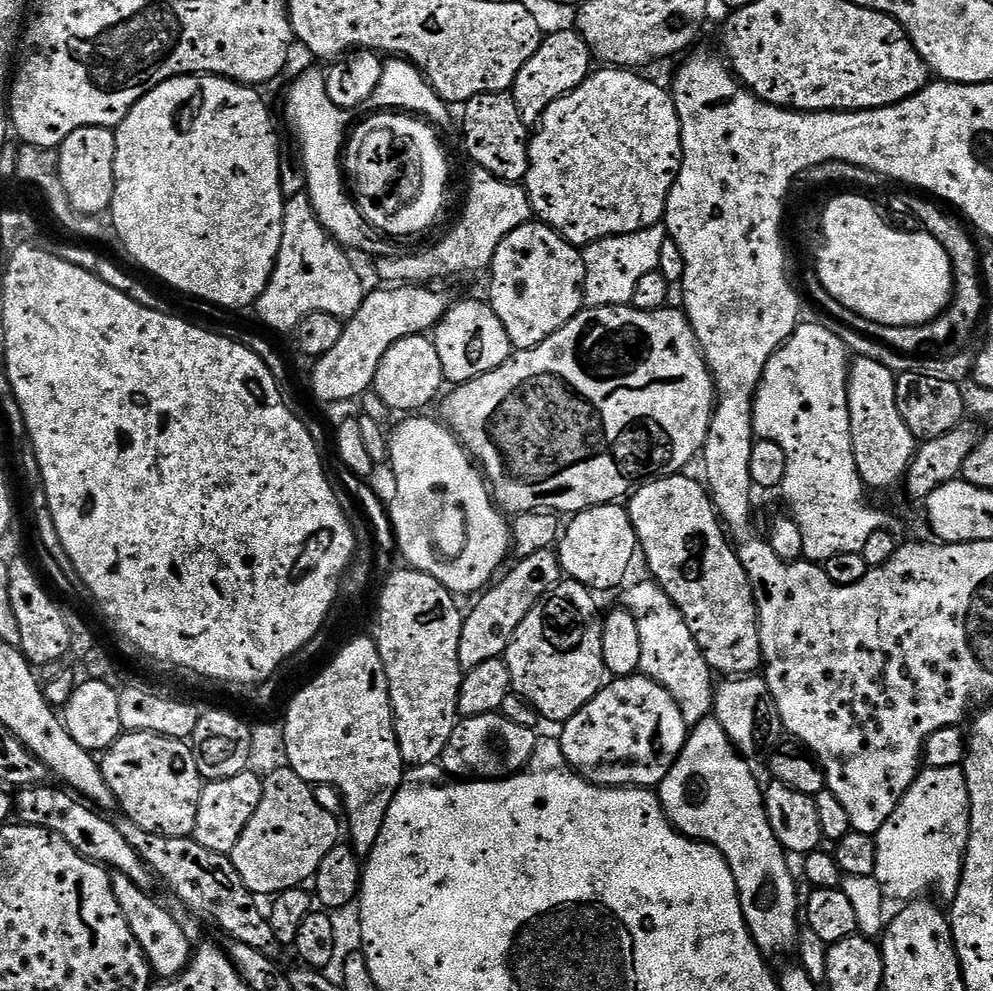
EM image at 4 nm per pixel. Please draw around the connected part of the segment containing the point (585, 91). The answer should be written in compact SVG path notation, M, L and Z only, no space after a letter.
M604 66L593 71L570 94L550 102L540 116L538 127L531 133L528 142L528 174L522 183L528 190L528 197L532 203L532 211L543 223L549 224L555 232L560 233L565 240L577 246L587 246L596 240L604 240L607 236L621 236L631 232L641 232L650 226L661 223L666 210L666 198L670 190L676 185L676 175L680 173L684 151L682 150L682 134L680 133L680 119L678 110L672 101L672 93L667 87L655 84L652 80L640 76L639 71L615 66Z

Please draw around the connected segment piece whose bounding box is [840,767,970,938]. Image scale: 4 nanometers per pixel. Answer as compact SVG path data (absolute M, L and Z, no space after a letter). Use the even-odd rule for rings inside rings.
M963 767L924 768L916 777L916 781L906 790L902 802L898 802L898 810L890 814L890 818L886 818L886 826L882 826L882 830L875 837L878 846L878 866L875 877L844 876L841 879L841 892L853 903L857 931L863 936L879 937L886 927L886 921L898 918L898 914L902 914L905 902L923 897L927 893L924 892L927 888L937 892L941 896L939 897L941 901L952 901L960 885L969 834L970 794ZM882 891L892 900L884 900Z

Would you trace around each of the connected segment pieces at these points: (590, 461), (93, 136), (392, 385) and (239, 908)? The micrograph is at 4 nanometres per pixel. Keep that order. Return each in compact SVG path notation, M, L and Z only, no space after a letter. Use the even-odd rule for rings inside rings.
M615 304L614 306L602 306L601 308L583 307L580 312L570 322L566 322L566 326L562 326L554 334L550 334L550 338L546 338L538 346L533 348L522 348L513 351L512 355L508 357L506 362L502 362L502 366L498 366L494 370L490 370L486 374L482 374L478 378L466 381L465 384L455 385L451 390L452 393L448 397L445 395L444 400L444 416L442 415L443 423L447 424L453 432L456 433L456 437L459 438L460 443L468 449L472 459L477 461L479 467L482 469L490 489L491 499L495 500L497 508L503 510L508 514L519 514L521 512L543 512L545 510L553 514L575 514L577 512L584 512L587 508L596 508L599 504L610 504L613 502L620 502L625 499L629 494L636 491L642 484L648 483L650 480L655 480L665 471L664 468L672 460L671 471L676 474L683 473L684 468L692 459L699 457L704 451L704 443L708 437L708 431L710 430L710 422L712 421L712 414L716 407L716 401L718 399L716 395L716 385L712 382L712 371L708 369L708 364L704 360L704 353L700 350L700 343L696 341L696 335L694 330L690 326L688 321L687 312L681 310L679 307L672 308L673 306L665 306L654 310L653 312L643 312L637 308L631 307L627 304Z
M79 128L74 130L68 135L60 144L58 149L58 155L60 157L60 181L62 186L66 190L68 200L72 203L72 209L77 214L82 216L94 216L99 217L100 212L107 213L112 206L112 199L114 198L114 186L116 185L116 179L114 178L114 158L116 157L116 133L110 128Z
M427 335L402 338L382 354L382 362L378 362L378 374L374 391L392 412L404 411L416 414L424 408L436 395L441 395L440 387L445 387L442 361L438 359L435 343Z
M133 825L131 827L132 836L128 837L127 844L165 880L175 896L198 918L214 924L224 933L228 934L232 940L245 942L246 946L252 946L266 958L274 961L281 959L284 946L274 938L274 932L270 928L268 920L263 911L259 910L258 900L242 882L238 872L233 866L229 855L212 850L198 843L197 840L189 836L162 836L156 832L144 831L141 827Z

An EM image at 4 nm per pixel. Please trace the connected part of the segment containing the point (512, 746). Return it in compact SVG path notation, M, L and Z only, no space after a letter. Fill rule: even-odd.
M499 712L465 716L457 723L454 734L450 734L450 742L446 742L442 767L452 778L502 780L515 772L521 772L528 765L536 749L537 739L533 729L518 726L518 722L510 722L510 718Z

